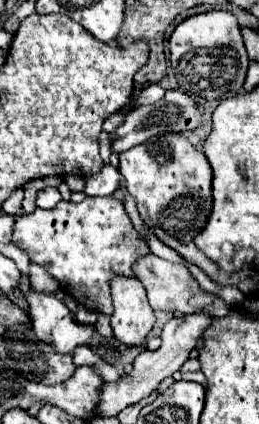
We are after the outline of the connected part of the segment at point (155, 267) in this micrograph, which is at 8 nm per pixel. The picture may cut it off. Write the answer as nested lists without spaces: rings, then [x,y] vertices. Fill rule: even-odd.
[[[148,252],[146,256],[138,258],[132,266],[134,270],[134,276],[144,284],[146,292],[148,292],[148,300],[150,300],[150,306],[154,310],[178,310],[182,314],[192,314],[192,312],[200,312],[200,310],[208,310],[212,316],[226,316],[228,314],[228,306],[218,298],[218,304],[216,302],[216,296],[208,296],[206,290],[202,290],[198,286],[198,282],[194,280],[194,276],[182,266],[182,264],[174,264],[174,262],[166,262],[162,258],[158,258],[156,254]],[[208,296],[208,298],[204,298]]]

